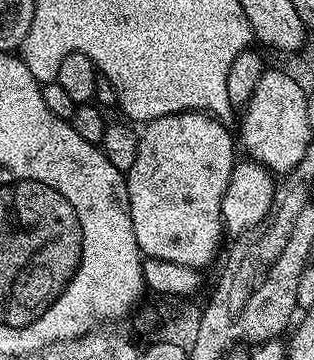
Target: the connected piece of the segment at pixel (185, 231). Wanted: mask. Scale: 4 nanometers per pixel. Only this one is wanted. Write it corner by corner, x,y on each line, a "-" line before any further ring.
170,113
156,121
146,122
145,128
139,133
139,146
137,147
137,159
133,159
133,167
126,170
127,178
127,211
129,214
129,224
133,227
133,235
137,235
139,251
144,258
156,257
165,259
169,263
185,263
189,267
202,270
203,265
207,265
215,257
215,252
219,249
219,240
225,237
223,227
223,216
221,215
221,199
225,195
225,187
229,183
229,175
233,167
237,164
235,149
237,153
237,141
226,129
224,122
218,117
208,117
205,113

